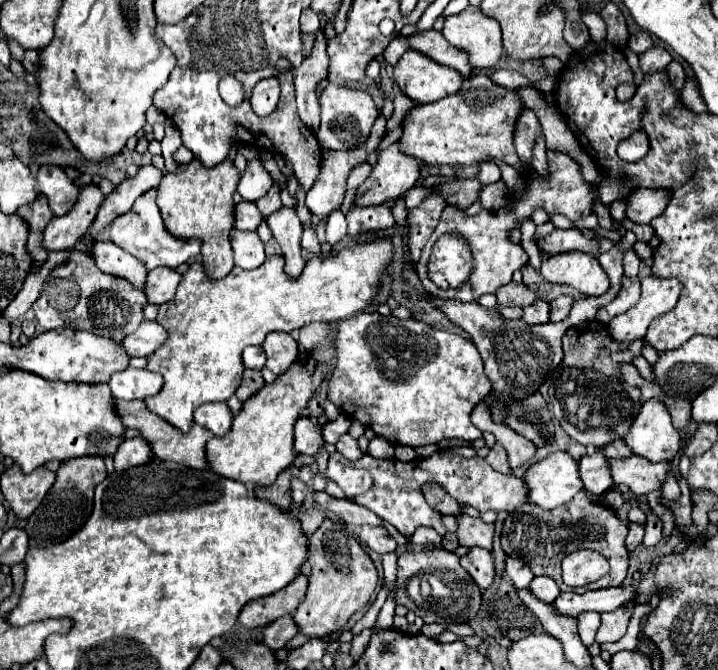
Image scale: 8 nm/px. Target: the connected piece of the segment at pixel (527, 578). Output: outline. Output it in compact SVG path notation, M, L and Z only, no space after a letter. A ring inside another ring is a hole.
M508 558L506 560L506 572L508 572L508 580L516 588L526 588L528 582L532 582L532 578L534 578L530 566L526 562L522 562L520 558Z

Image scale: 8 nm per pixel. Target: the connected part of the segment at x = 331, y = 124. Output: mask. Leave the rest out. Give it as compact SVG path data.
M328 84L328 88L320 94L320 108L322 108L322 124L316 136L320 146L328 150L354 150L364 146L364 142L370 136L372 124L380 116L380 110L368 92L342 88L334 84Z

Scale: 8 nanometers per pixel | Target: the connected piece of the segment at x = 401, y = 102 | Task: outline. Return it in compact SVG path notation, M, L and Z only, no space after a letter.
M398 92L394 98L392 98L392 102L394 102L394 114L392 114L392 118L390 118L390 128L388 128L388 132L390 130L394 130L398 124L400 124L400 120L404 118L404 114L408 112L408 110L412 110L412 106L416 106L416 102L412 102L412 98L408 98L404 92Z

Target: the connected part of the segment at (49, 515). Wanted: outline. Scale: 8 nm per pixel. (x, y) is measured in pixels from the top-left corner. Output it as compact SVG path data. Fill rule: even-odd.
M84 456L84 458L74 458L68 462L60 464L60 470L56 474L56 482L46 494L44 502L40 508L34 510L34 514L28 518L26 532L32 548L38 546L52 546L68 540L92 514L92 498L94 498L94 488L98 482L106 478L106 464L100 456Z

